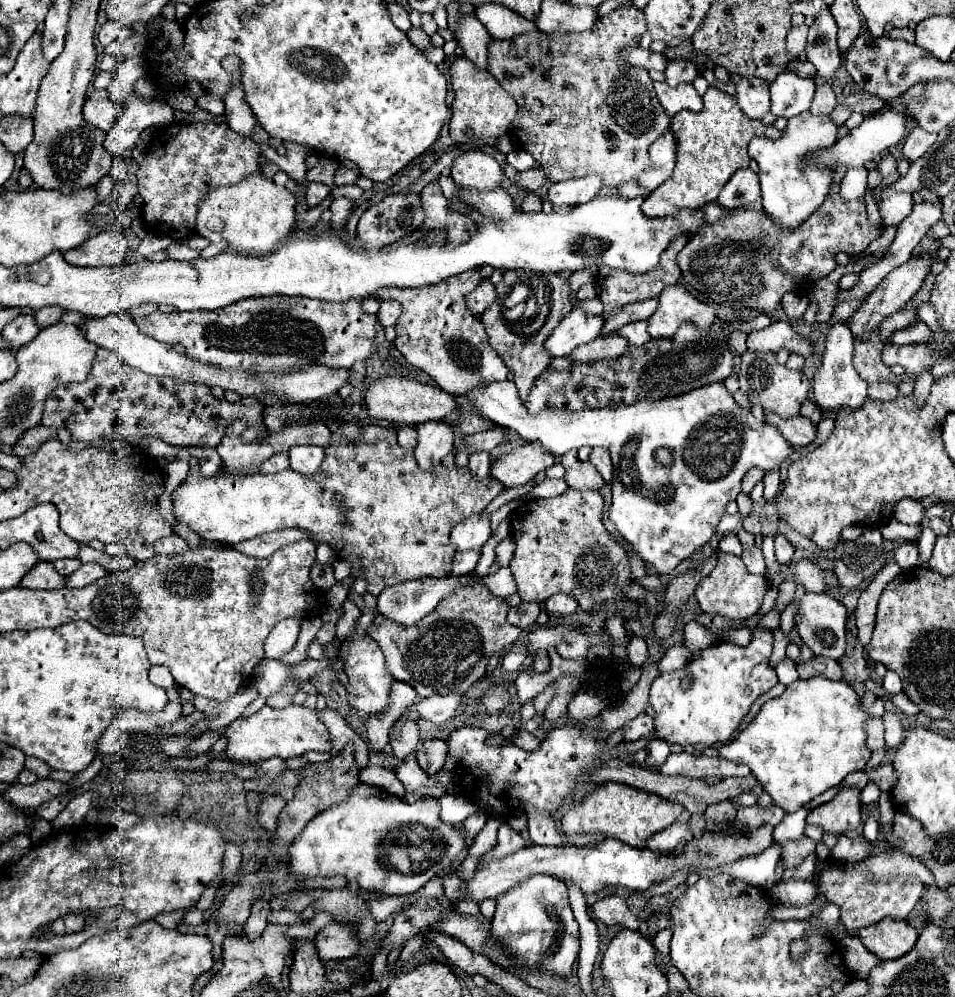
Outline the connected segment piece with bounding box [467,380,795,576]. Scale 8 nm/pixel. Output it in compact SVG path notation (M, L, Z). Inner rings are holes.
M503 380L501 384L485 384L483 388L471 392L471 396L467 396L471 400L471 404L475 408L479 408L491 422L495 422L497 426L503 426L503 428L509 428L509 430L515 430L523 440L527 442L539 442L543 446L545 452L553 454L553 456L563 456L565 452L573 450L573 448L579 448L579 446L601 446L601 448L607 448L611 452L611 460L613 460L613 480L611 480L611 488L613 488L613 502L611 502L611 510L609 510L609 520L615 524L615 528L619 530L619 534L625 538L625 542L639 554L639 558L653 568L653 572L657 576L667 576L669 572L673 572L681 560L687 560L693 552L701 550L715 534L715 528L721 520L721 516L725 514L725 506L727 502L735 500L735 496L741 492L741 478L751 470L751 468L761 468L765 472L771 472L771 470L779 470L783 462L787 462L795 448L779 434L779 430L771 424L765 424L761 420L757 420L749 410L741 408L731 392L725 388L725 384L707 384L705 388L697 388L697 390L691 390L683 396L675 396L675 398L663 398L663 400L641 400L639 404L631 404L631 406L619 406L615 410L557 410L557 408L545 408L541 410L537 416L531 416L525 408L525 404L521 402L519 394L517 394L517 388L511 380Z

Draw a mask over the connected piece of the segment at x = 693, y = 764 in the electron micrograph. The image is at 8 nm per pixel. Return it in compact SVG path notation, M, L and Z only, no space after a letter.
M687 752L671 754L667 762L659 768L661 774L675 774L675 776L689 776L689 778L709 778L709 776L749 776L751 770L743 764L715 758L713 756L691 756Z

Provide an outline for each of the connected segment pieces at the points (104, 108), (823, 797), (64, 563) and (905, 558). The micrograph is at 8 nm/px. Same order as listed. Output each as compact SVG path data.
M93 90L83 106L85 120L89 120L91 124L95 124L101 130L111 128L117 114L119 114L119 106L117 106L117 102L111 100L109 90Z
M837 787L831 788L831 789L827 790L826 792L824 792L823 794L816 796L813 800L811 800L809 803L807 803L804 807L809 811L809 810L816 808L817 806L833 799L837 793L838 793Z
M77 558L75 560L55 560L53 566L61 576L69 576L71 572L75 572L81 566L81 560L77 560Z
M897 542L895 544L895 550L893 550L893 560L903 568L903 570L909 570L915 566L919 558L919 552L917 552L917 546L913 542Z

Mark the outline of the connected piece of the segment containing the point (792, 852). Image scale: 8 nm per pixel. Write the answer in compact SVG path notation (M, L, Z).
M803 836L797 842L783 842L781 846L781 858L779 858L779 866L783 870L793 870L797 868L805 856L815 852L815 840Z

